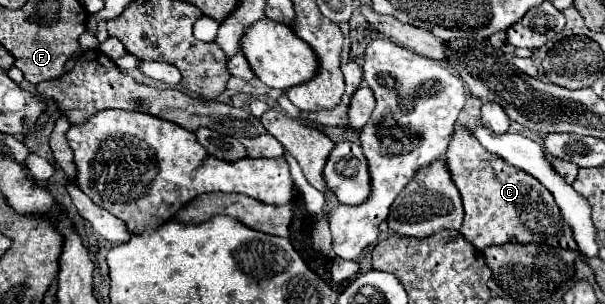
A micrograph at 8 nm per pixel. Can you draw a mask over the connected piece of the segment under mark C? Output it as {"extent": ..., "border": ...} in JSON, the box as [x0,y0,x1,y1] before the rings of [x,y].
{"extent":[447,127,577,251],"border":[[[457,127],[447,149],[447,167],[463,197],[465,219],[461,225],[461,235],[479,251],[491,245],[505,245],[513,241],[543,243],[577,251],[573,231],[563,221],[551,191],[533,179],[533,175],[517,167],[509,167],[503,159],[489,155],[481,143],[473,139],[469,129]]]}

